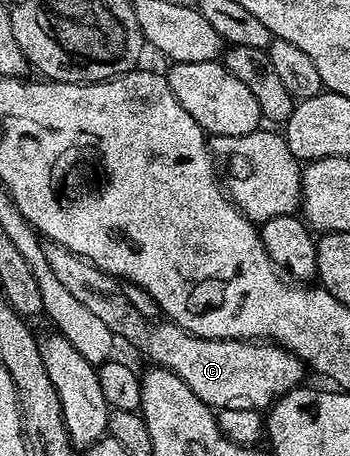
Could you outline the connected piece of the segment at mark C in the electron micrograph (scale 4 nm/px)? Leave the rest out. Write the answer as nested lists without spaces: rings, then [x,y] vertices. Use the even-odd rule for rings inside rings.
[[[59,244],[45,245],[48,266],[53,273],[92,314],[96,314],[114,332],[115,337],[127,340],[134,348],[147,352],[153,363],[159,368],[166,368],[176,374],[211,410],[227,408],[228,410],[246,410],[257,408],[269,409],[278,397],[292,388],[299,387],[308,376],[308,369],[300,357],[292,354],[287,348],[273,342],[262,340],[217,340],[192,336],[182,331],[179,324],[165,318],[159,324],[152,323],[151,317],[140,314],[136,306],[128,302],[122,293],[122,284],[92,262],[77,256]],[[150,324],[154,324],[150,328]]]

